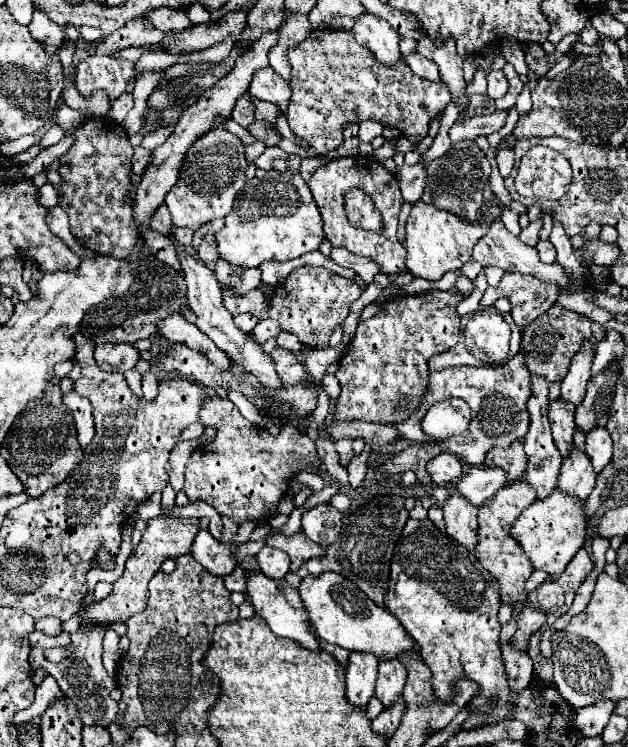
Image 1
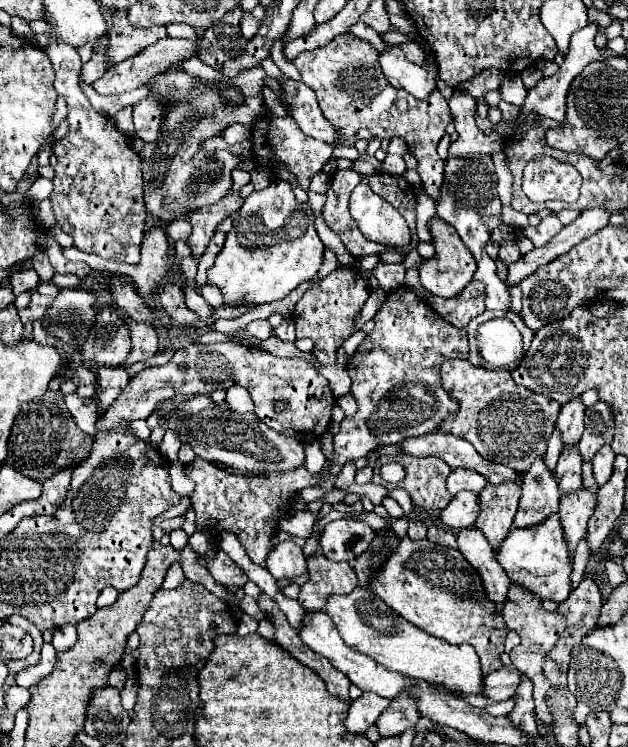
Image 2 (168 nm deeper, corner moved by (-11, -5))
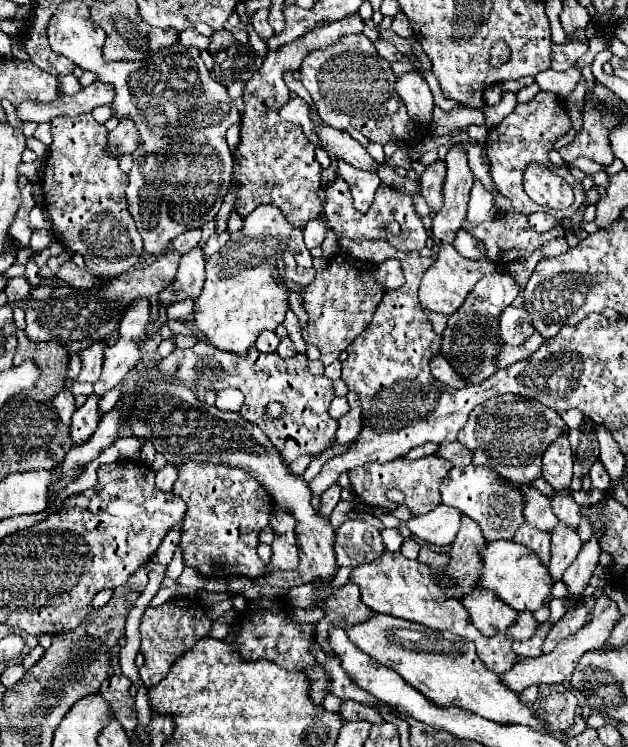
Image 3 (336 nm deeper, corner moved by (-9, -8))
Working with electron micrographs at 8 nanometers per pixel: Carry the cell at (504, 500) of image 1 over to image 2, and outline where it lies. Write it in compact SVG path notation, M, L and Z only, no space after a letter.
M511 585L511 589L509 589L509 599L507 599L501 615L503 615L503 619L505 619L507 629L517 631L519 637L521 637L521 645L515 647L515 649L509 653L511 663L513 663L521 673L525 673L525 677L531 679L531 683L533 683L533 687L535 687L535 689L533 689L535 715L537 715L537 719L539 719L541 723L549 725L549 723L551 723L551 713L549 713L547 703L545 703L545 693L547 693L547 689L549 689L549 681L547 681L547 677L543 675L543 659L545 659L545 655L553 649L553 645L557 643L559 635L565 631L565 621L563 621L561 613L557 613L557 611L555 611L555 613L549 613L549 611L545 611L539 597L527 593L527 591L523 591L523 589L515 587L515 585Z

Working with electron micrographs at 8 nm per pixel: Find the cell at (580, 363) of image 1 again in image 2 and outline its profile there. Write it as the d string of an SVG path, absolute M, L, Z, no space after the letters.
M573 399L561 407L561 413L557 419L557 429L561 433L563 447L573 449L579 443L579 437L585 429L583 417L585 417L585 405L581 403L581 399Z

